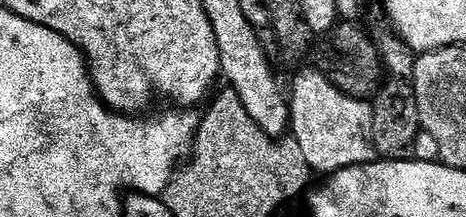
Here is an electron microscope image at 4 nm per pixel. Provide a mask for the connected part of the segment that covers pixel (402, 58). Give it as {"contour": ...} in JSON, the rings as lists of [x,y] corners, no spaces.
{"contour":[[[385,26],[380,33],[375,33],[374,41],[384,61],[385,73],[391,79],[381,87],[371,101],[372,134],[377,149],[385,157],[404,158],[409,155],[412,144],[416,140],[416,135],[422,130],[418,106],[416,105],[416,94],[413,85],[409,83],[412,80],[412,71],[416,68],[416,56],[409,44],[405,44],[404,40],[396,35],[391,27]]]}

